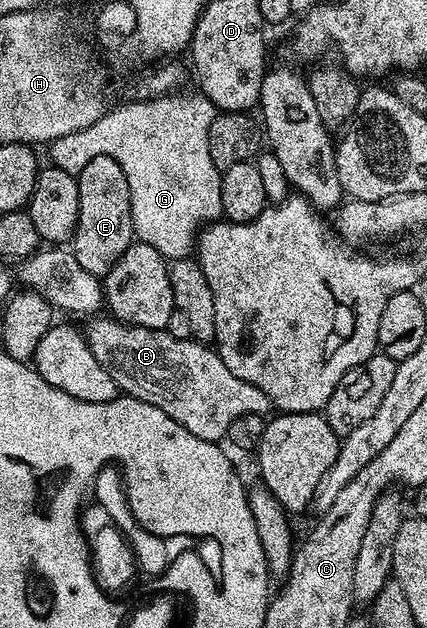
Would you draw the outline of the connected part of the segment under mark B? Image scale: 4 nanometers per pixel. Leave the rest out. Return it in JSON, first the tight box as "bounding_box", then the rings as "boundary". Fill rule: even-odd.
{"bounding_box":[85,315,272,442],"boundary":[[[99,315],[88,321],[91,322],[87,325],[87,333],[85,329],[87,346],[93,351],[97,363],[101,363],[105,371],[109,371],[116,386],[126,396],[136,397],[138,401],[144,401],[165,411],[165,415],[181,423],[181,427],[197,435],[197,439],[222,442],[234,421],[248,415],[260,415],[259,413],[272,408],[271,400],[260,389],[253,387],[253,383],[237,379],[237,375],[233,375],[233,371],[225,367],[218,352],[210,344],[174,337],[167,329],[146,329],[140,325],[126,325],[124,321],[112,319],[107,315]]]}

